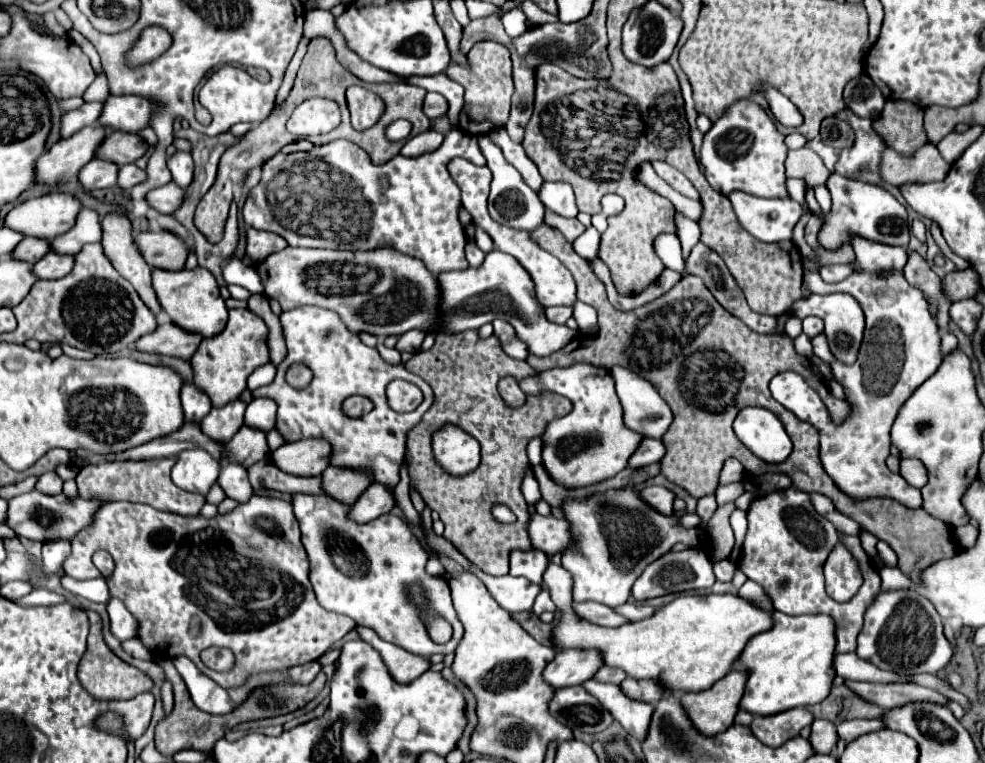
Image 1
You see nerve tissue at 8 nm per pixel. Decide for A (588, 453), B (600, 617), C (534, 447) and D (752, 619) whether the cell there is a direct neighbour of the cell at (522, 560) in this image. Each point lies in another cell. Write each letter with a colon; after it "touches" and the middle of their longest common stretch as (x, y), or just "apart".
A: apart
B: apart
C: apart
D: touches (544, 573)

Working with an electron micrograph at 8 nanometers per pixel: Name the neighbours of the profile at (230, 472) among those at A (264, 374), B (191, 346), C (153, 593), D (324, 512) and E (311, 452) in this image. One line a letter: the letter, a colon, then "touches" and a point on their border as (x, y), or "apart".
A: apart
B: apart
C: touches (248, 500)
D: apart
E: apart

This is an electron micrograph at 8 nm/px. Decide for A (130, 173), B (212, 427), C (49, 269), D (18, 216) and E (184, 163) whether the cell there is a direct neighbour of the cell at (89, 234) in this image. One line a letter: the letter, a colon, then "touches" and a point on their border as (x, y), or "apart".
A: apart
B: apart
C: touches (61, 254)
D: touches (69, 228)
E: apart

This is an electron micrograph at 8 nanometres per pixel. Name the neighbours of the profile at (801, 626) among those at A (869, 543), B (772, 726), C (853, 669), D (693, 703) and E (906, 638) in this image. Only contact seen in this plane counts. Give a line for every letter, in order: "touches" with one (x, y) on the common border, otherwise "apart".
A: apart
B: touches (780, 712)
C: touches (832, 664)
D: touches (745, 682)
E: apart

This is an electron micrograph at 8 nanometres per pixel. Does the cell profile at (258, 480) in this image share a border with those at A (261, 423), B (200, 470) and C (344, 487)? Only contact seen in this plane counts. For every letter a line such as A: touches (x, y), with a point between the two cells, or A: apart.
A: apart
B: apart
C: touches (320, 485)

